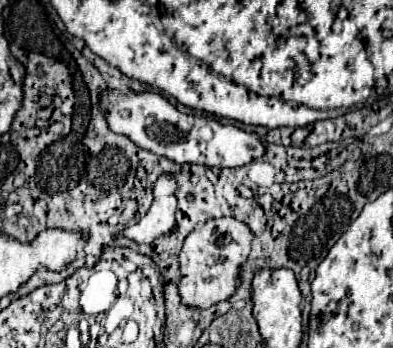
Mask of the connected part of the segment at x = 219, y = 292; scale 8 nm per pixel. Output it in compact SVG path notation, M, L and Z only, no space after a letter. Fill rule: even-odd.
M221 217L207 221L201 229L191 231L189 237L183 243L183 249L179 253L179 265L181 265L181 279L179 279L179 293L181 301L191 307L207 309L219 301L229 299L235 293L239 267L247 261L253 233L251 229L233 219L233 217ZM219 237L223 237L223 243L219 245Z

